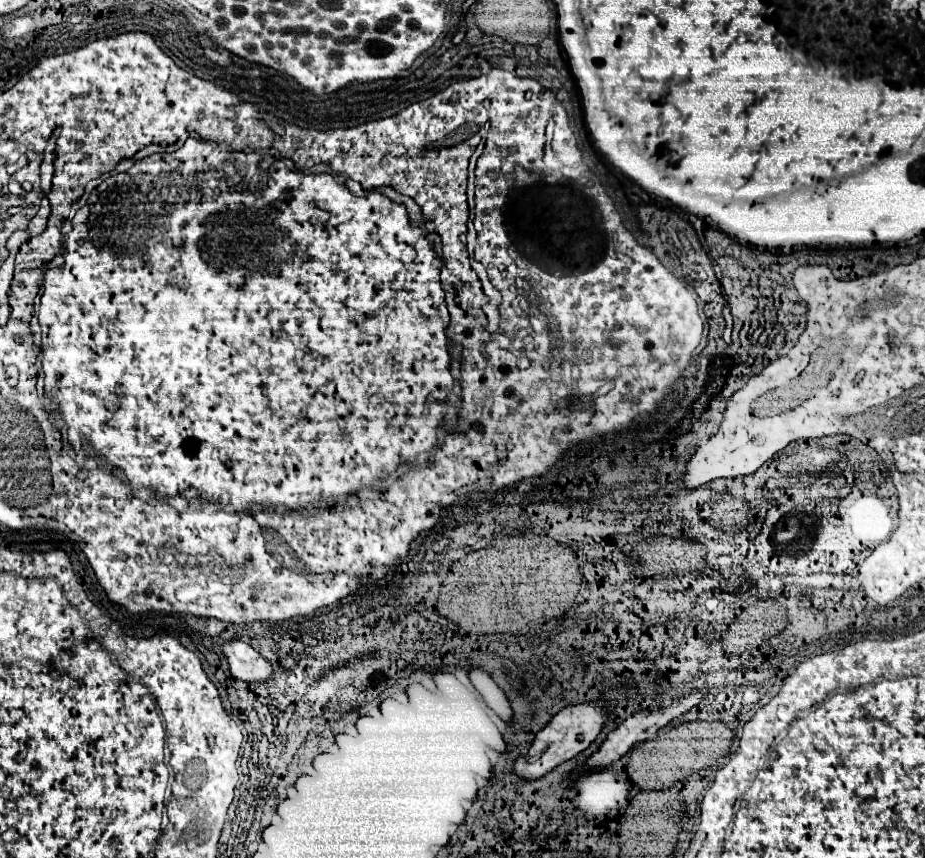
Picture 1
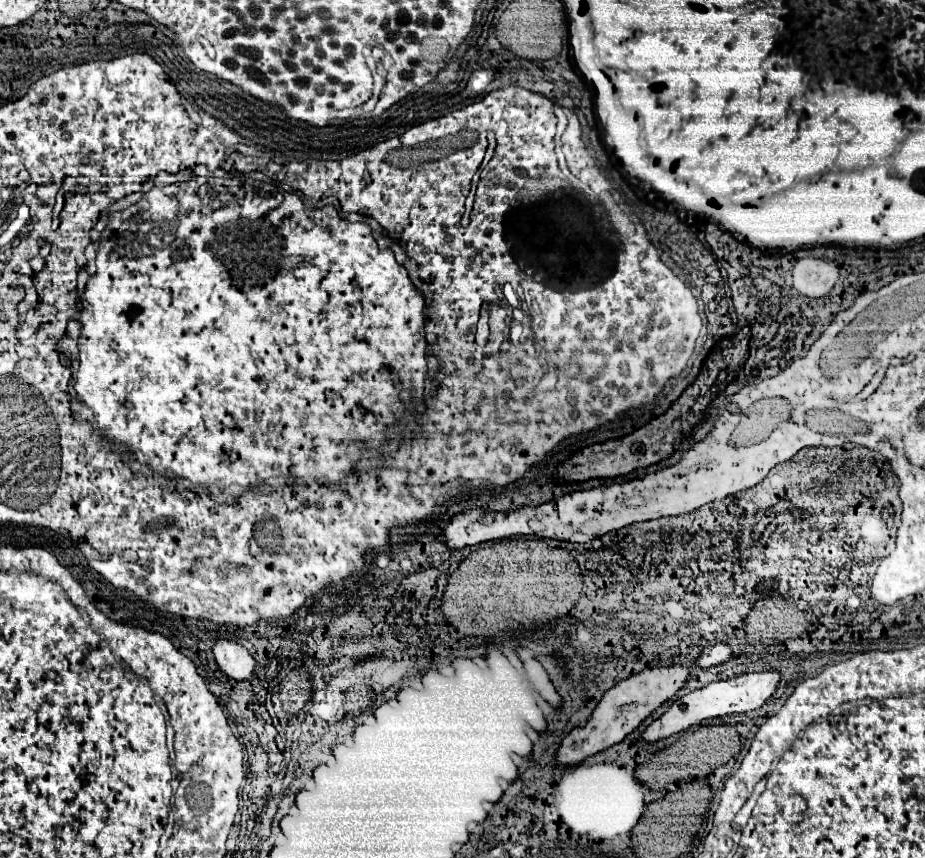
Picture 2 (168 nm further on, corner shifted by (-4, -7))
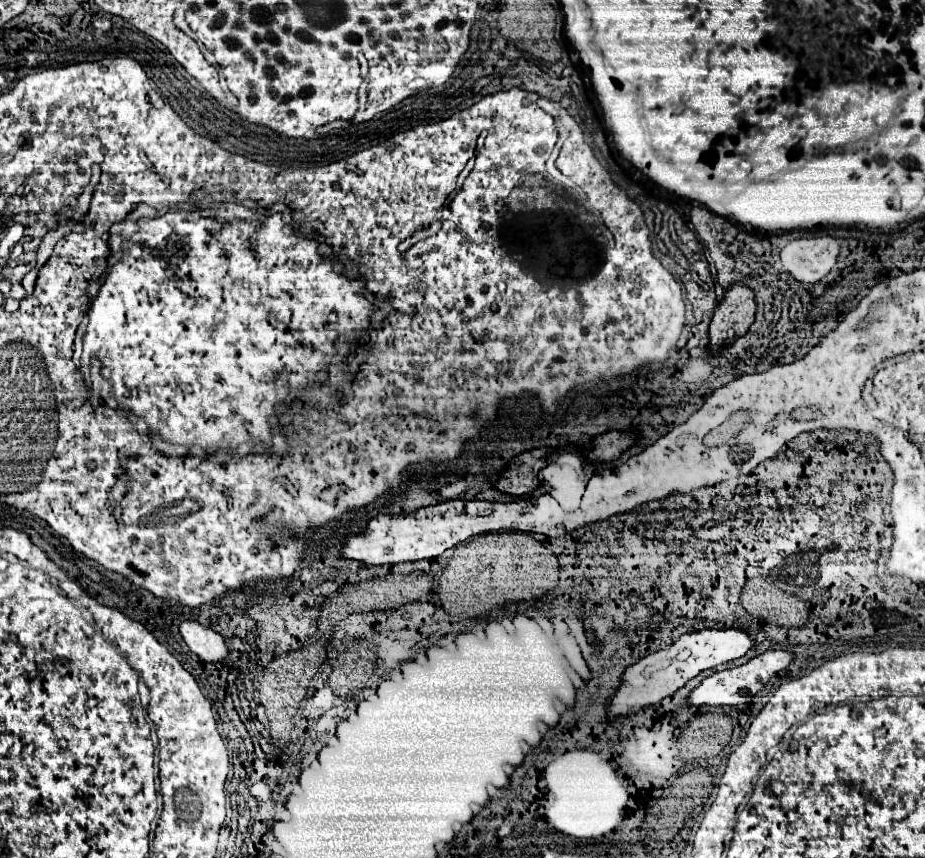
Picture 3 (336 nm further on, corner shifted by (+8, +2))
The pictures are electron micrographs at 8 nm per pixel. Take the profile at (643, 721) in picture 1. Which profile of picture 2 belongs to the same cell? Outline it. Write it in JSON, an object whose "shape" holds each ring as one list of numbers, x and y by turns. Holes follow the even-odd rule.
{"shape":[[751,672,751,674,743,674,731,680,723,680,723,682,713,682,701,690,689,692,677,700,673,700,673,704,669,706,669,710,653,720,641,734,641,738,645,742,657,742,661,738,669,738,673,734,679,734,683,730,687,730,693,724,703,722,705,718,717,718,717,716,725,716,725,714,741,714,741,712,749,712,759,708,777,688,779,684,779,674,777,672]]}

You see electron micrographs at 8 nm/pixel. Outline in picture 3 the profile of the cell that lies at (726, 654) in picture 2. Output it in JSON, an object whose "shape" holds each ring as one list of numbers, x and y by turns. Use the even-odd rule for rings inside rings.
{"shape":[[737,627,703,629,703,631,681,635,671,647,643,657,639,663,631,665,625,671,623,685,619,687,619,691,611,699,609,717,625,715,627,711,637,711,641,707,655,705,661,699,673,695,677,689,681,689,689,679,697,677,699,673,703,673,707,669,715,669,719,665,725,665,729,661,743,657,753,645,755,645,753,637,749,637,745,631,741,631]]}

